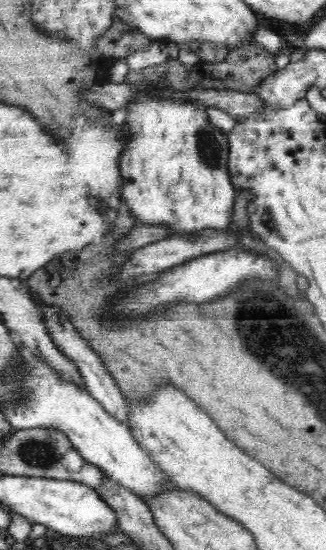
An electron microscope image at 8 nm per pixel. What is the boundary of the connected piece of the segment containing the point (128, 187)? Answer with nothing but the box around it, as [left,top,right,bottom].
[121,96,236,237]

